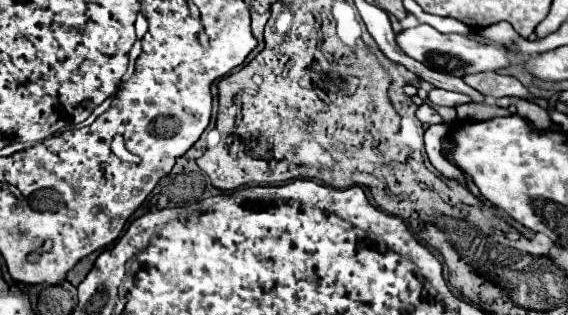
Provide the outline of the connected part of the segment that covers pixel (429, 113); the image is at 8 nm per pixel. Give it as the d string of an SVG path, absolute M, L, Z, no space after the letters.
M428 104L418 106L416 116L418 116L418 120L420 120L420 122L426 122L426 124L438 124L438 122L442 122L440 114L438 114L434 108L430 108Z

